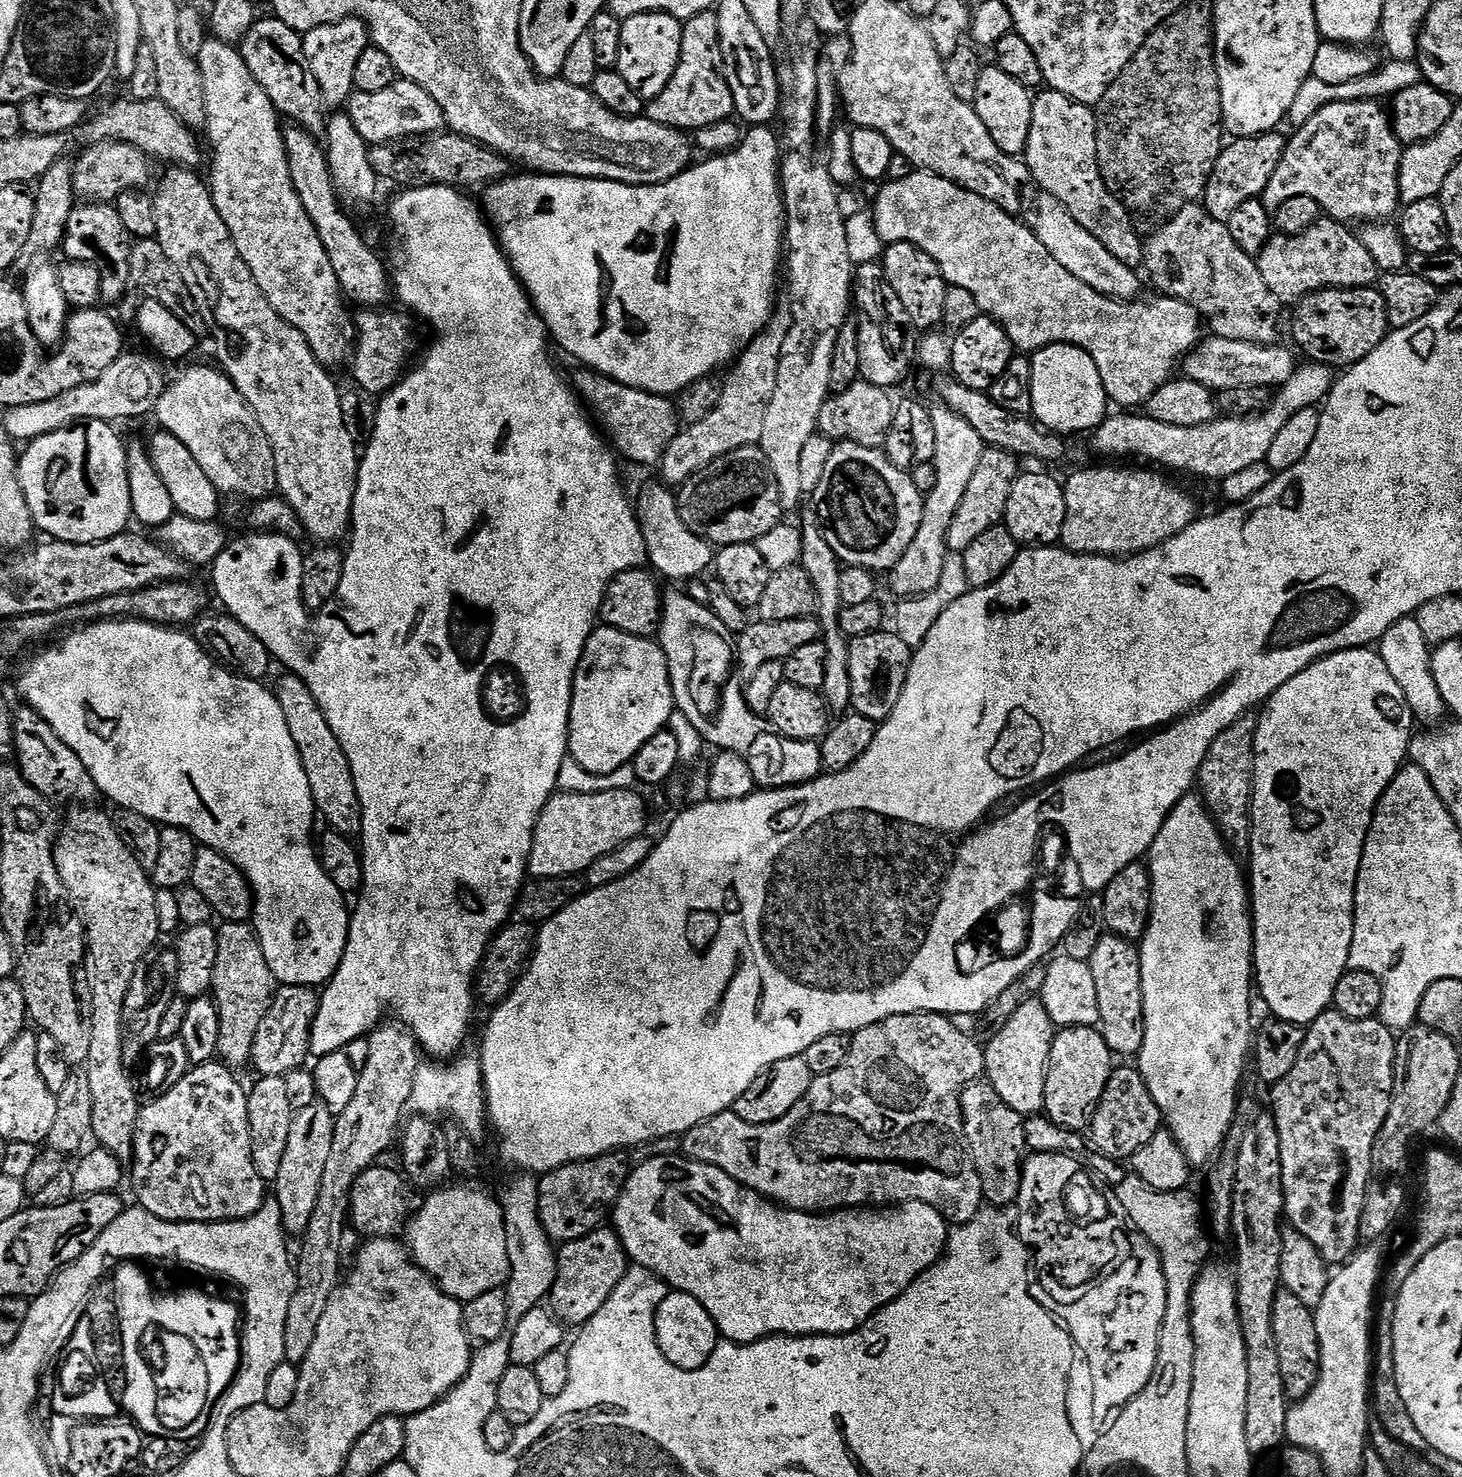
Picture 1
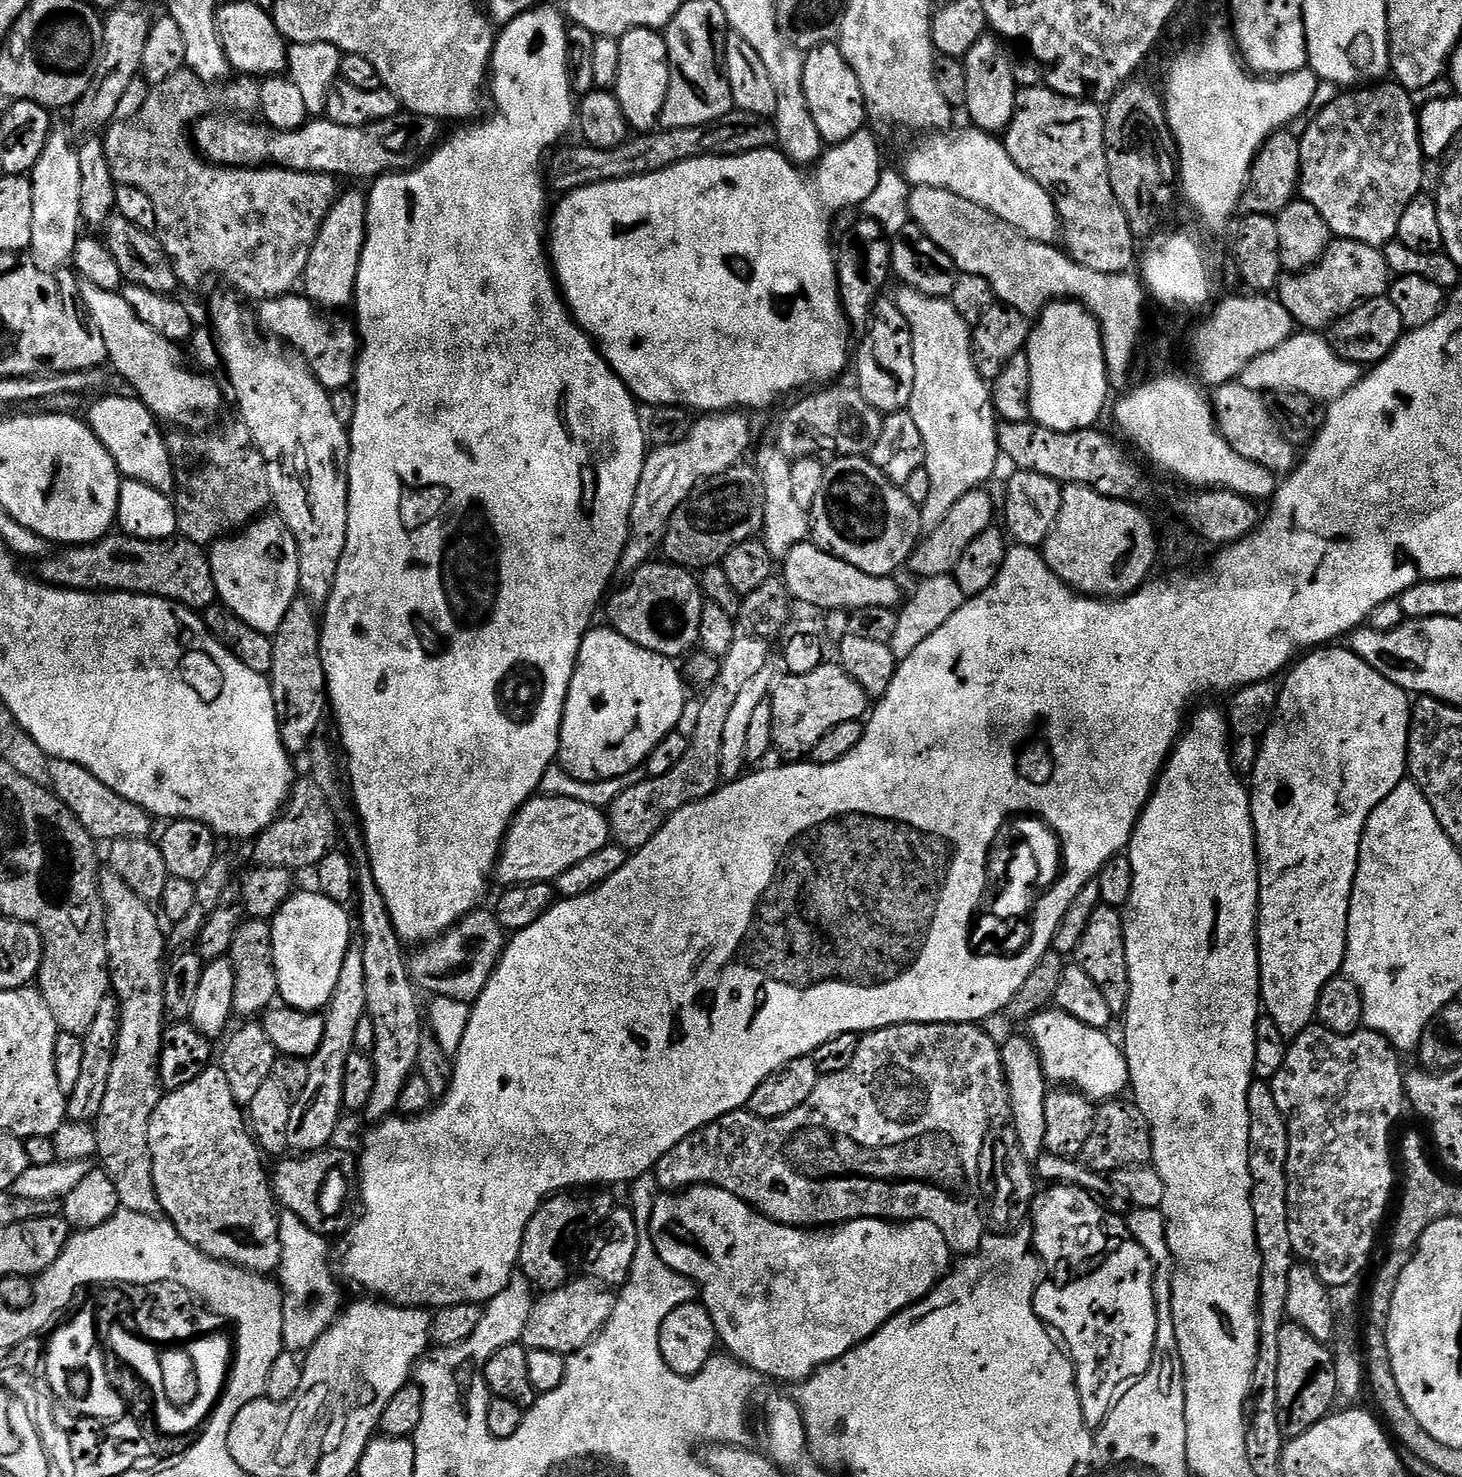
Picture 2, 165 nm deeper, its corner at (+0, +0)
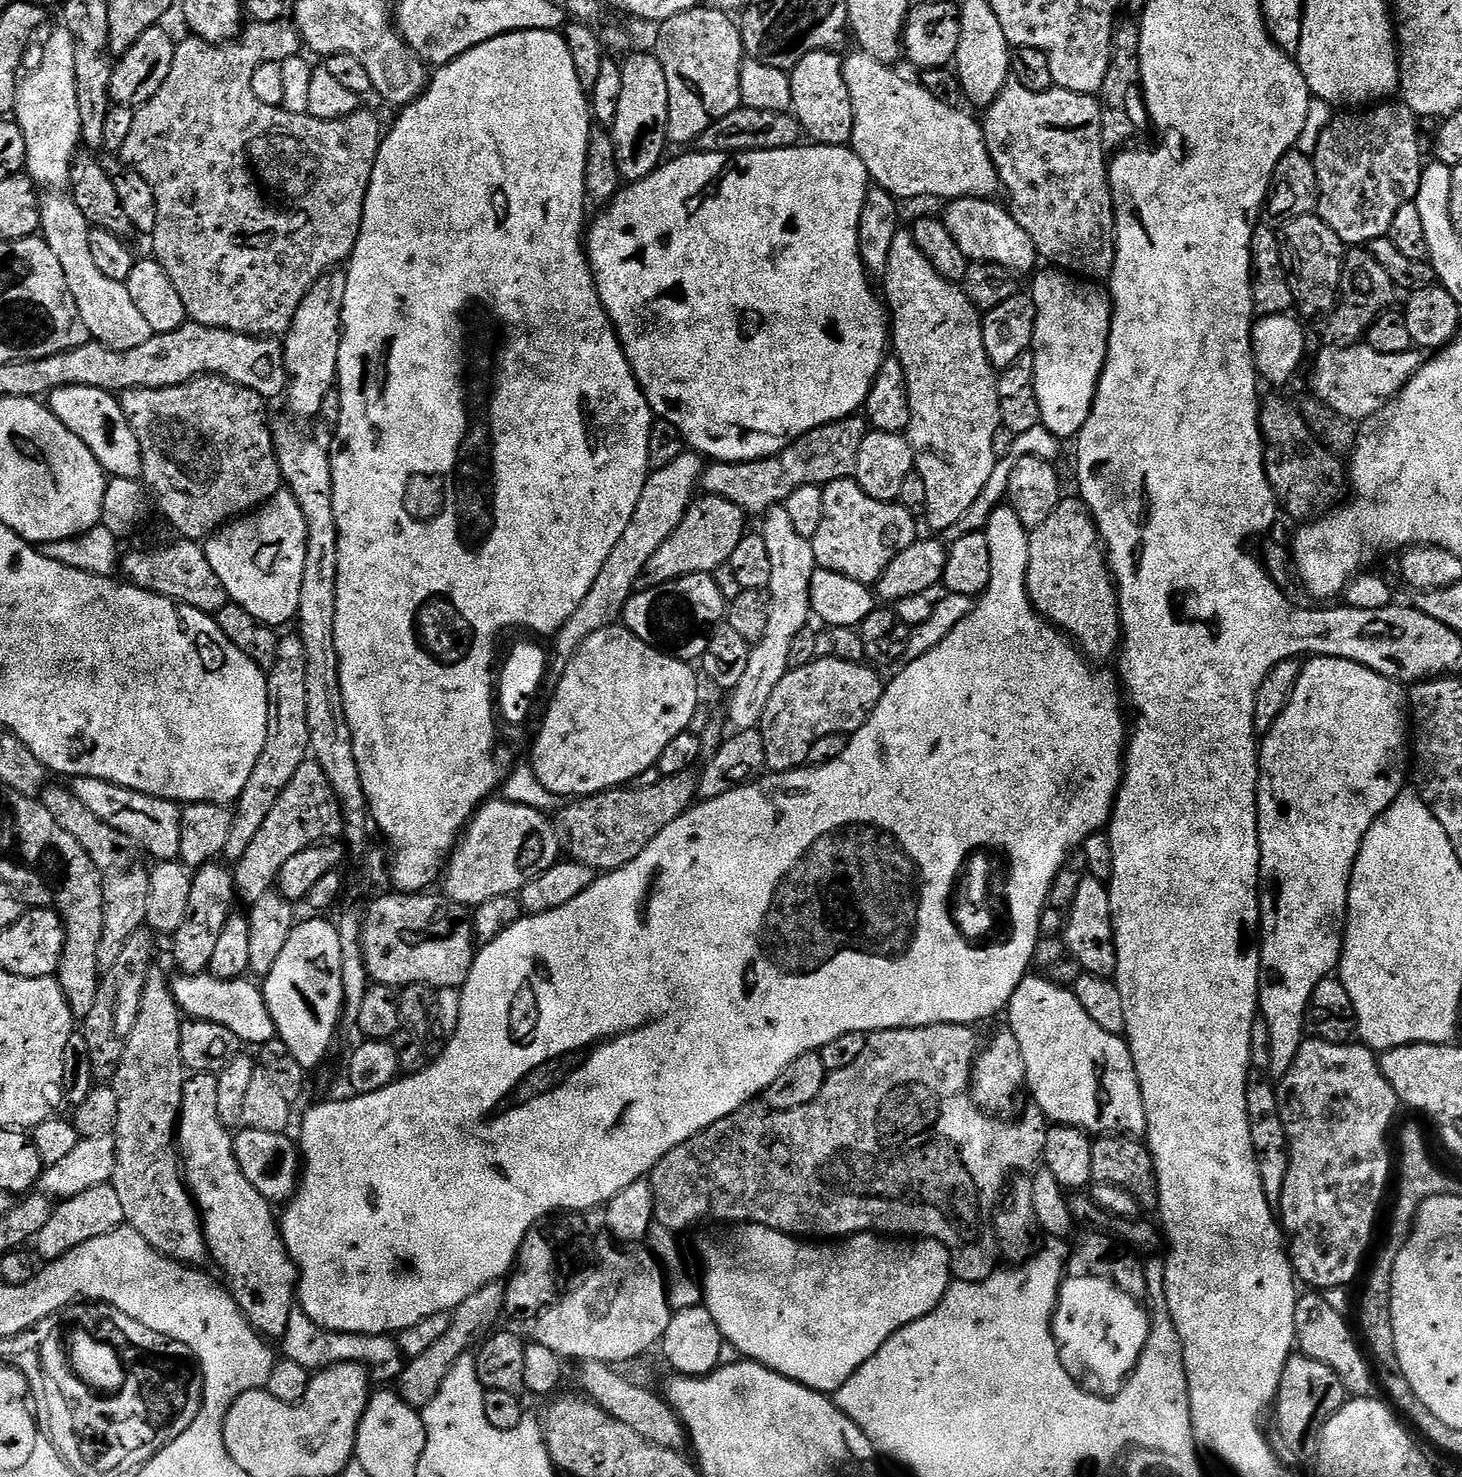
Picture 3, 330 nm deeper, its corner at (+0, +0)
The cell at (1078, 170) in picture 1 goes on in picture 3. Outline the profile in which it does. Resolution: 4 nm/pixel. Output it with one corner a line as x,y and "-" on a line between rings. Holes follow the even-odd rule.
1009,82
1004,85
1003,90
994,98
994,102
986,109
982,116
982,127
984,130
984,141
986,150
996,167
996,173
1000,179
1000,187
1006,193
1008,191
1008,200
1006,207
1011,212
1014,222
1030,234
1030,242
1034,242
1037,257
1049,265
1055,266
1063,271
1071,272
1081,278
1087,278
1093,282
1100,282
1111,277
1112,267
1116,261
1116,215
1112,205
1112,191
1108,181
1109,161
1104,160
1106,149
1102,142
1102,118
1100,117
1100,101
1095,95
1083,96
1077,92
1071,92
1065,88
1053,87
1045,92
1035,92
1026,90
1026,86
1015,82

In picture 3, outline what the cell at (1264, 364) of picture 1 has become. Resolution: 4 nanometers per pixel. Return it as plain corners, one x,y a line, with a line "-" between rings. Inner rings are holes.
1367,342
1349,348
1319,349
1316,365
1312,368
1312,388
1315,399
1326,402
1330,410
1357,422
1369,420
1378,410
1382,410
1406,386
1413,374
1420,369
1422,356
1411,350
1398,354
1378,353

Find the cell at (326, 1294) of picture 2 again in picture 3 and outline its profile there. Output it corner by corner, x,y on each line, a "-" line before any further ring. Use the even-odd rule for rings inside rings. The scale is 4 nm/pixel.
294,1310
290,1316
286,1334
280,1341
283,1357
297,1362
309,1372
332,1368
338,1364
363,1363
370,1369
371,1379
380,1384
392,1384
401,1376
406,1358
400,1349
399,1341
390,1334
382,1336
350,1335
348,1333
327,1332
317,1326
303,1310

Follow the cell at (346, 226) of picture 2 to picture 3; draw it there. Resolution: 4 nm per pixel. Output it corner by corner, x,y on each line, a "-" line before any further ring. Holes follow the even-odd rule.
329,270
318,277
302,298
283,337
284,365
288,371
286,401
300,420
319,417
322,400
334,388
338,377
338,350
342,342
342,310
346,298
347,271

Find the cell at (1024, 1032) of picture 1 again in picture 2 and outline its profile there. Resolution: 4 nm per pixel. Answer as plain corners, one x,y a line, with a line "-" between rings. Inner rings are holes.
1013,1034
1010,1042
1000,1049
1002,1066
1008,1083
1008,1107
1010,1109
1010,1124
1016,1130
1018,1146
1029,1162
1035,1162
1045,1151
1046,1142
1046,1098
1050,1091
1050,1081
1044,1075
1044,1067
1040,1061
1038,1050
1031,1039
1024,1034

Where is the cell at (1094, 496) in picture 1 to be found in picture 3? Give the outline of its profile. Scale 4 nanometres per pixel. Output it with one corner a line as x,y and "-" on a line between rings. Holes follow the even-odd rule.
1065,495
1042,526
1027,533
1026,586
1036,611
1078,645
1089,661
1108,660
1122,644
1120,603
1102,547
1100,531
1084,501

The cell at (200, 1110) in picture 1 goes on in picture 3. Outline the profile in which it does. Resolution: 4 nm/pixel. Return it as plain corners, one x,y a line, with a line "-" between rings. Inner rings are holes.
196,1074
191,1078
185,1079
182,1106
180,1107
180,1123
178,1125
178,1151
188,1190
192,1193
196,1201
196,1207
200,1209
201,1220
204,1221
204,1240
208,1243
208,1255
214,1261
214,1264
216,1260
217,1266
232,1279
232,1297
236,1299
236,1305
243,1310
244,1317
248,1320
248,1323
252,1325
252,1329
269,1341
280,1342
286,1334
290,1316
294,1311
294,1301
298,1296
298,1269
294,1261
290,1258
290,1254
284,1249
284,1241
278,1227
278,1216
277,1213
272,1213
275,1212
273,1205
269,1204
266,1198
262,1198
262,1194
258,1194
258,1190
254,1190
254,1186
250,1186
250,1182
246,1182
246,1174
242,1174
242,1170
238,1166
238,1158
234,1154
234,1146
232,1145
233,1139
233,1133
220,1121
220,1115
218,1114
217,1077
212,1074

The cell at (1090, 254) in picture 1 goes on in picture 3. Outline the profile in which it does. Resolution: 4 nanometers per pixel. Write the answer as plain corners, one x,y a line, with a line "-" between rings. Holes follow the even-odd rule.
853,50
849,56
843,57
843,71
846,80
846,87
850,92
850,98
853,100
853,136
850,143
852,151
858,154
858,158
862,158
862,166
866,166
871,183
877,188
884,188
897,201
916,200
919,196
937,196
941,202
949,200
961,200
967,196
973,196
979,200
986,200
995,197
1001,191
1000,179
996,173
994,162
990,158
990,154
986,150
986,142
984,141
984,130
979,119
976,120
972,116
967,116
964,110
960,108
951,108
946,106
946,102
938,102
938,98
934,98
934,94
930,94
930,90
926,90
915,79
907,80
900,72
895,72
895,67
878,62
878,58
874,58
870,54
859,50

